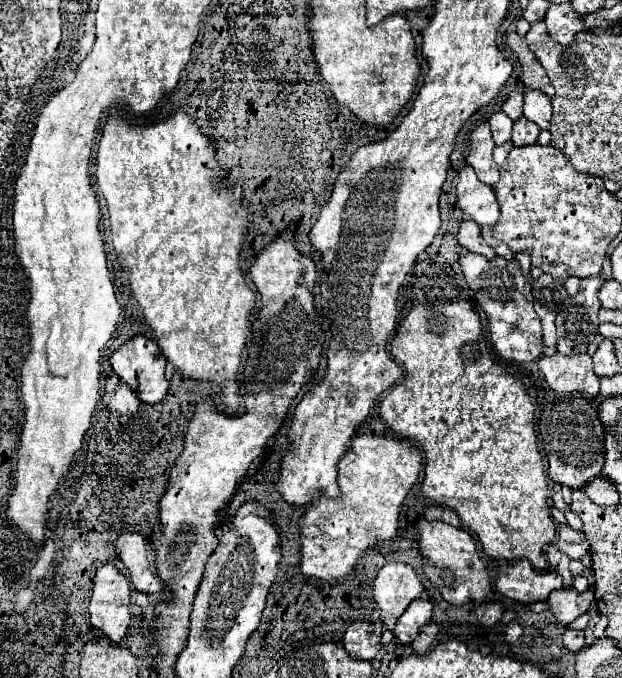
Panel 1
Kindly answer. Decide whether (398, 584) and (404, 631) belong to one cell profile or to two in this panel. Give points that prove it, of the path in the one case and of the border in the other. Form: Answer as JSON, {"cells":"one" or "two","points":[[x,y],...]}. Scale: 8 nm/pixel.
{"cells":"two","points":[[392,630],[399,617],[409,608],[409,605],[415,599],[425,597]]}

